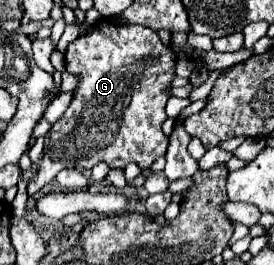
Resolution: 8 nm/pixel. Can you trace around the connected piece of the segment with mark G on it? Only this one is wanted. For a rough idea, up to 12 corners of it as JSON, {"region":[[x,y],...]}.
{"region":[[101,18],[69,44],[79,76],[29,196],[63,168],[145,170],[175,52]]}

